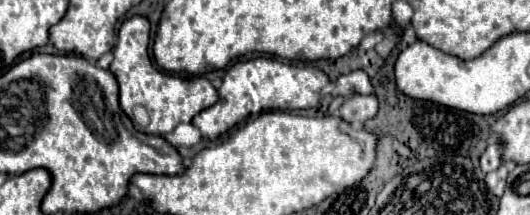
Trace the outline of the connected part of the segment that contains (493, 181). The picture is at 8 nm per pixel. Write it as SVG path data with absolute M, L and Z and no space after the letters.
M503 164L499 170L491 172L487 178L485 178L489 190L495 194L495 196L503 196L503 190L505 190L505 184L507 184L507 166Z

